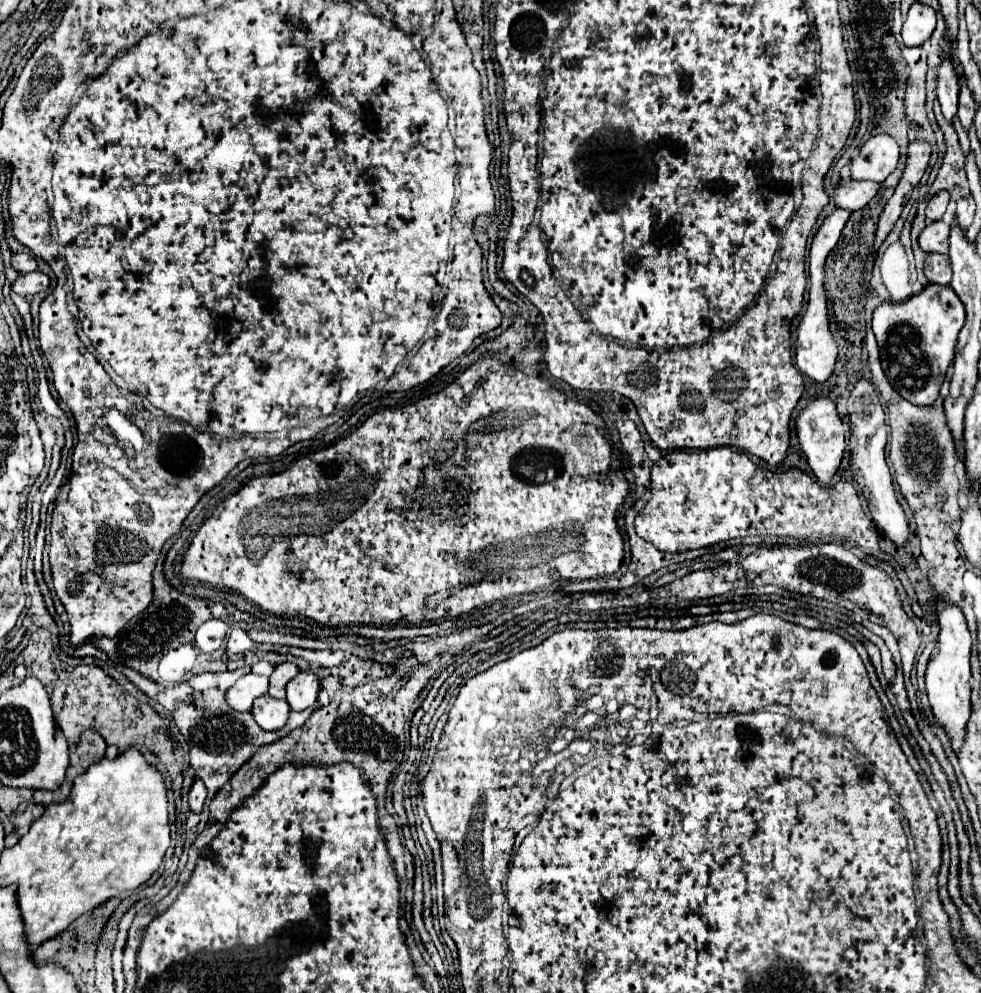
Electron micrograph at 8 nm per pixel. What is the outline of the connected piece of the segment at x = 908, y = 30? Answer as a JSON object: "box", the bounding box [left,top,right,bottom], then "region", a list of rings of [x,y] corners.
{"box":[903,3,935,47],"region":[[[913,3],[907,11],[907,19],[903,23],[903,43],[907,47],[919,47],[923,45],[935,29],[935,11],[931,5],[925,3]]]}

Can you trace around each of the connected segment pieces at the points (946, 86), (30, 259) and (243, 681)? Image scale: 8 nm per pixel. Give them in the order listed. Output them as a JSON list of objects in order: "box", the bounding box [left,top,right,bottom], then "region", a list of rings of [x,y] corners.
[{"box":[937,45,959,123],"region":[[[943,45],[943,63],[939,69],[939,83],[937,83],[937,99],[941,103],[941,111],[945,121],[953,123],[957,115],[957,95],[959,95],[959,81],[953,65],[949,63],[949,45]]]},{"box":[11,253,39,273],"region":[[[13,253],[11,265],[13,265],[13,269],[17,269],[19,273],[31,273],[31,271],[37,271],[37,269],[39,269],[37,259],[35,259],[35,255],[31,255],[31,253]]]},{"box":[225,673,269,711],"region":[[[247,673],[245,677],[241,677],[227,693],[225,693],[225,701],[231,709],[235,711],[249,711],[253,701],[259,695],[267,693],[267,685],[269,679],[255,675],[255,673]]]}]

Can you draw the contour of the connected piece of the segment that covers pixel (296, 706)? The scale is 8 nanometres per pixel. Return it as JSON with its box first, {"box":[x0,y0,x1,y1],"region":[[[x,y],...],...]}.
{"box":[287,673,319,711],"region":[[[299,673],[287,685],[287,703],[293,711],[305,711],[317,701],[319,679],[313,673]]]}

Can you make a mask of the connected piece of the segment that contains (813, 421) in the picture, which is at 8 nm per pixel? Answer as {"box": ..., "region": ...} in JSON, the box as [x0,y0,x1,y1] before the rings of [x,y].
{"box":[795,397,845,485],"region":[[[817,397],[817,399],[809,401],[801,409],[801,413],[795,417],[795,431],[797,431],[799,447],[801,447],[803,455],[807,457],[811,471],[815,473],[815,477],[819,479],[821,485],[829,485],[831,477],[839,469],[843,451],[845,451],[845,429],[843,429],[843,421],[835,409],[835,403],[829,397]]]}

